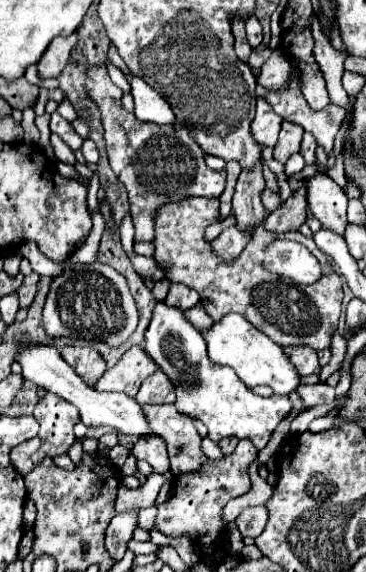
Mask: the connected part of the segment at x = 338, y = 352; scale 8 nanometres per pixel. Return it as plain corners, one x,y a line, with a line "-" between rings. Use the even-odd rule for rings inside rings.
336,331
333,335
333,342
331,342
331,354
333,354
333,356
331,356
331,362
329,362
329,364
321,370
321,374
319,374
319,382
321,382
321,384
327,382
329,374
333,374
333,372
340,369
346,351
346,340
338,333
338,331

